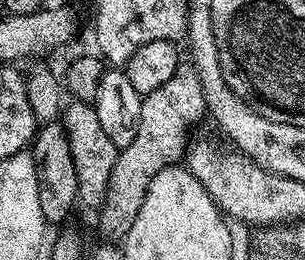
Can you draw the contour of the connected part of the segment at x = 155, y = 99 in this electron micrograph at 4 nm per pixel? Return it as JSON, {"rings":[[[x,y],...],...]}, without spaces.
{"rings":[[[188,63],[179,64],[176,75],[168,79],[163,87],[143,96],[141,105],[140,127],[136,131],[136,137],[132,144],[119,150],[116,165],[112,169],[112,179],[106,188],[106,202],[100,206],[102,213],[98,217],[98,229],[103,233],[105,240],[110,243],[118,243],[125,238],[126,233],[136,223],[136,215],[146,198],[148,187],[152,179],[168,166],[177,165],[185,158],[185,152],[189,146],[188,129],[194,126],[198,119],[205,116],[206,100],[203,95],[203,87],[200,85],[199,75]]]}

